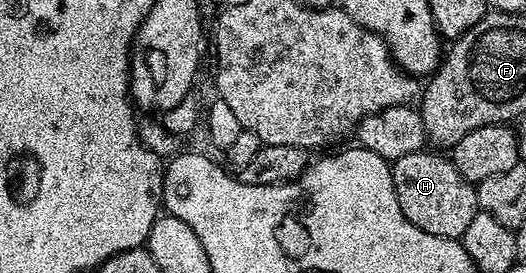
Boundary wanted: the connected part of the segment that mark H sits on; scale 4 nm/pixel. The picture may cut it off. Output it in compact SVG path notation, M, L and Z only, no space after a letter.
M422 149L407 153L407 157L392 160L395 197L399 201L399 209L403 209L403 217L407 217L411 225L423 229L423 233L435 233L435 237L460 240L479 210L477 188L463 178L459 169L455 169L452 158L445 156L444 159L441 155L444 154Z

